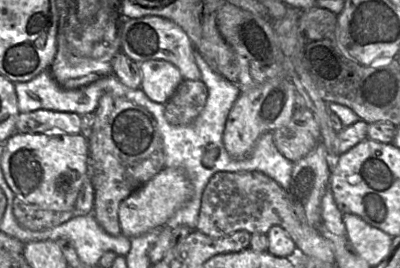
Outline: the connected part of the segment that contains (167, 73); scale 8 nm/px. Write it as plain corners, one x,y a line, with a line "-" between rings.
146,61
139,67
142,75
140,89
156,103
165,104
184,80
179,69
168,61

